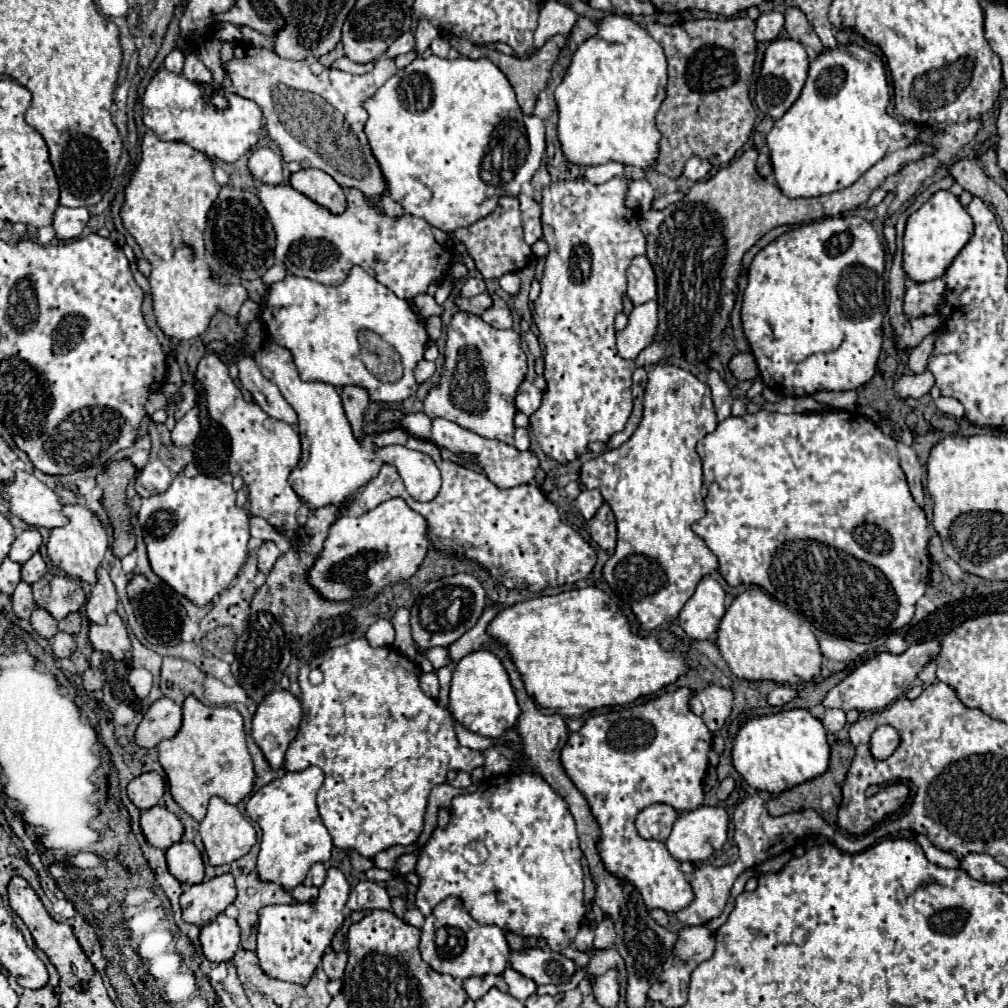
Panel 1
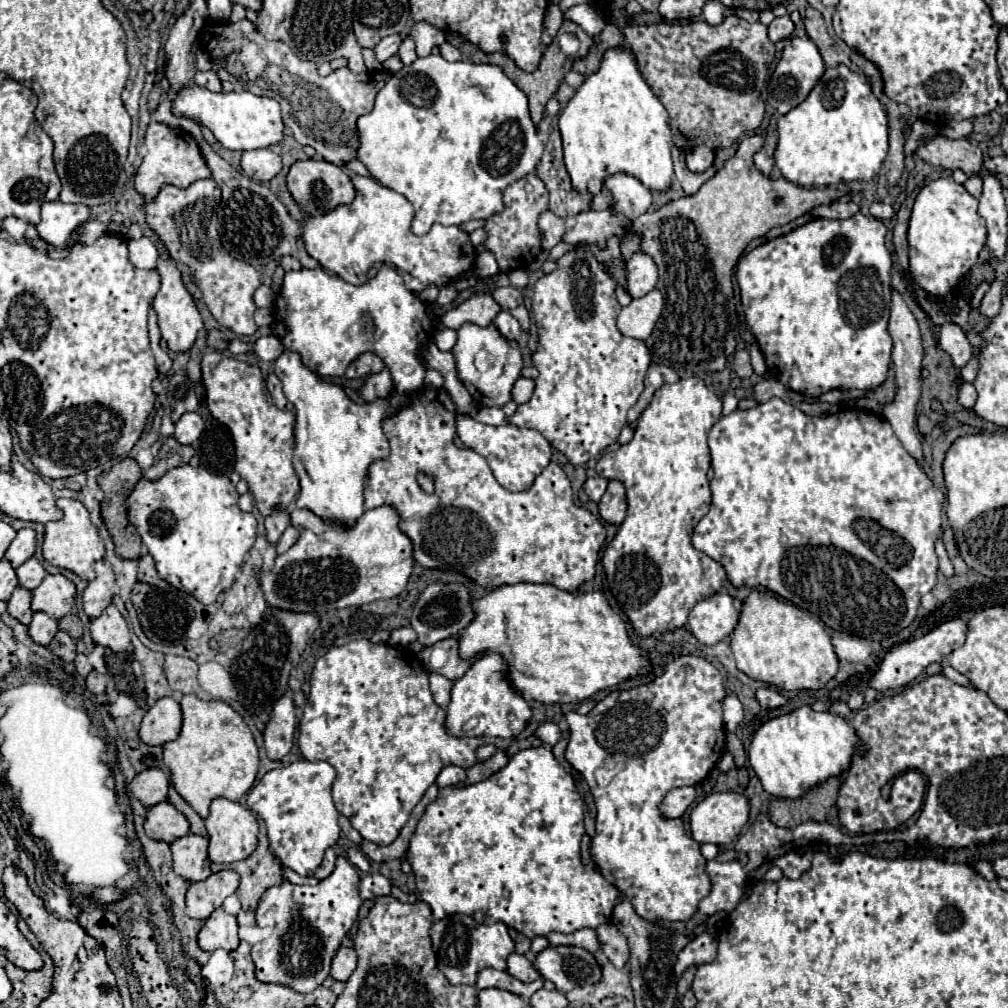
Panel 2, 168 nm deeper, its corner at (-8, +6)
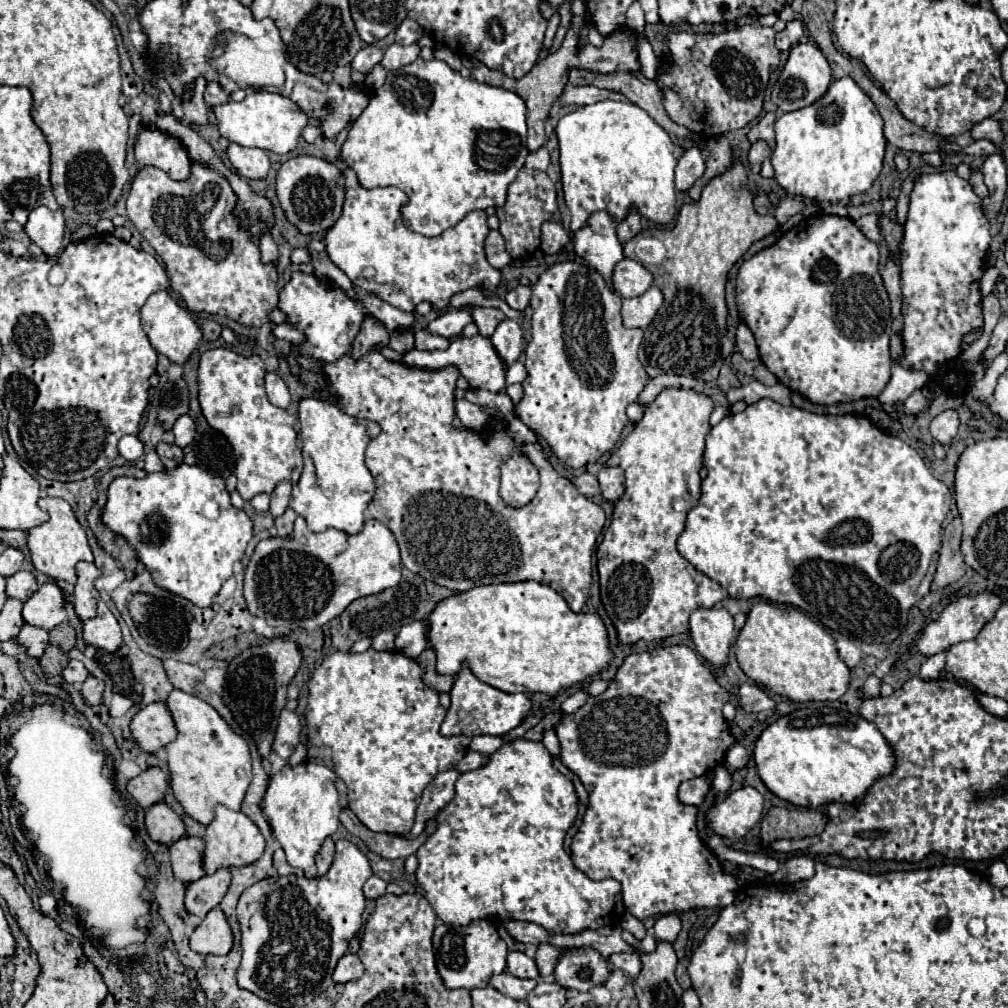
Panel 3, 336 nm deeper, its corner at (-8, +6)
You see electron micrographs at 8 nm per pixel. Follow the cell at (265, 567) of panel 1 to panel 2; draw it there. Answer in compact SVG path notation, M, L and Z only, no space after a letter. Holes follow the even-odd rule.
M274 507L272 513L266 517L266 537L268 537L268 541L276 543L288 525L290 525L288 511Z

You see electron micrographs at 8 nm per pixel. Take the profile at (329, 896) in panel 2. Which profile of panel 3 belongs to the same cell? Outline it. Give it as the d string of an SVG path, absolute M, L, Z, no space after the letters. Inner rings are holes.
M346 839L336 841L336 855L326 875L306 879L296 875L268 877L248 887L238 901L238 919L242 927L242 961L238 985L280 1007L302 1007L322 995L332 985L332 973L338 959L348 951L350 939L362 925L366 897L362 885L372 875L366 855Z

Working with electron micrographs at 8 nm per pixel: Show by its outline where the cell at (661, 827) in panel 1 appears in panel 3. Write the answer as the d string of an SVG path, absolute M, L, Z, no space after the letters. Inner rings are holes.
M712 773L704 775L704 777L696 777L696 779L690 779L690 781L684 781L678 789L678 799L682 805L700 805L704 801L704 795L710 787L710 781L712 781Z

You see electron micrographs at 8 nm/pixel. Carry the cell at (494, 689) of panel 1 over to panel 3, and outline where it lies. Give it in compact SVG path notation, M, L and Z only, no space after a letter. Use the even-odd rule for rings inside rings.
M466 663L462 665L460 673L454 679L450 697L452 697L452 703L450 703L450 709L448 709L446 719L442 723L442 729L440 729L440 733L444 737L452 737L452 735L468 735L468 737L492 735L492 737L502 737L508 731L512 731L514 727L518 727L532 711L532 703L530 703L528 695L502 693L502 691L482 683L480 679L474 677L474 673L470 671L470 667Z

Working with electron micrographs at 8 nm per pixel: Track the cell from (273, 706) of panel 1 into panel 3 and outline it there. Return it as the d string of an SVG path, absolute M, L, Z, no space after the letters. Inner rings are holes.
M284 709L280 713L280 719L278 719L278 729L276 729L272 749L282 759L288 759L294 753L298 743L300 743L300 719L298 719L298 715L294 711Z

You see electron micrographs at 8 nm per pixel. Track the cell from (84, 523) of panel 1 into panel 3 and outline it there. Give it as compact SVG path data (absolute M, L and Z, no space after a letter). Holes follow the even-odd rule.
M46 497L46 499L40 499L38 505L48 511L50 519L28 531L28 549L30 549L32 563L34 563L36 571L40 571L52 579L64 579L68 583L74 583L76 581L76 563L94 561L86 531L80 525L80 521L76 519L72 507L64 499Z

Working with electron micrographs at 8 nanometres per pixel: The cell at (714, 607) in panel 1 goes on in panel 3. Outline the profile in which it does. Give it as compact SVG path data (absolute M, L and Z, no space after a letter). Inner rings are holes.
M724 607L694 609L690 613L690 635L696 651L712 665L722 667L734 639L734 617Z

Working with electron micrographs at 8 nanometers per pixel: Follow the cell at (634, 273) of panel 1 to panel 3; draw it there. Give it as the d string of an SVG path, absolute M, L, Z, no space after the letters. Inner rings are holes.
M624 257L614 269L614 289L622 297L638 297L652 287L652 273L638 261Z

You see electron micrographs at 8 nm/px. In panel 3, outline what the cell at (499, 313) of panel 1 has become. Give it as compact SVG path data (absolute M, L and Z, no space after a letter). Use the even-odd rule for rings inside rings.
M512 319L500 321L494 335L490 337L496 351L506 361L506 365L512 365L520 357L520 353L522 353L522 337L524 337L522 327Z

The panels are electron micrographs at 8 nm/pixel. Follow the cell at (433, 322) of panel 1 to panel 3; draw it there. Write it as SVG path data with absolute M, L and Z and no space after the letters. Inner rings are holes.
M472 307L470 315L472 315L472 319L474 319L474 323L476 323L478 331L480 331L480 335L484 335L484 337L490 337L494 333L496 325L502 319L506 319L500 309L492 309L492 307Z

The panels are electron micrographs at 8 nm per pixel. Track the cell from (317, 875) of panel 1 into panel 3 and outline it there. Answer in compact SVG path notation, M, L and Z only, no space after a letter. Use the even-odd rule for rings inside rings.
M328 837L328 839L324 841L320 853L316 855L316 867L318 867L318 875L320 875L320 877L330 869L332 861L334 861L334 841Z

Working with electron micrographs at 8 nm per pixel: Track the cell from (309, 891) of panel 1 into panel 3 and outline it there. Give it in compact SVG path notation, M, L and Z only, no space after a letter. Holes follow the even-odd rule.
M276 849L276 851L274 851L274 867L276 867L278 875L290 875L290 873L294 873L297 877L304 877L303 871L294 869L294 867L288 865L288 861L286 861L282 849Z

